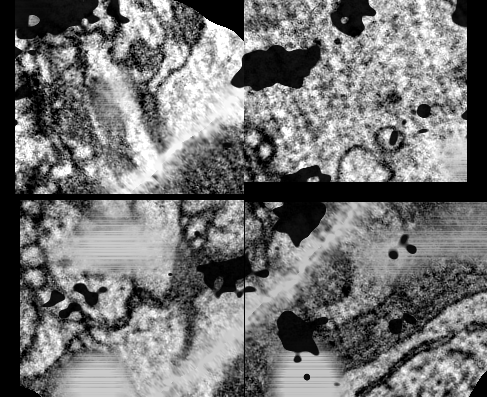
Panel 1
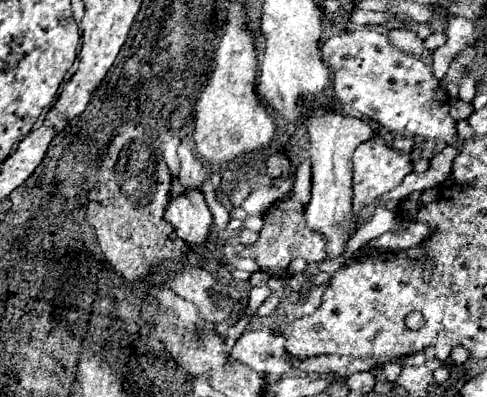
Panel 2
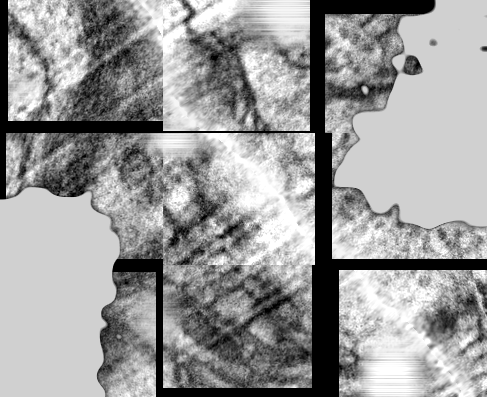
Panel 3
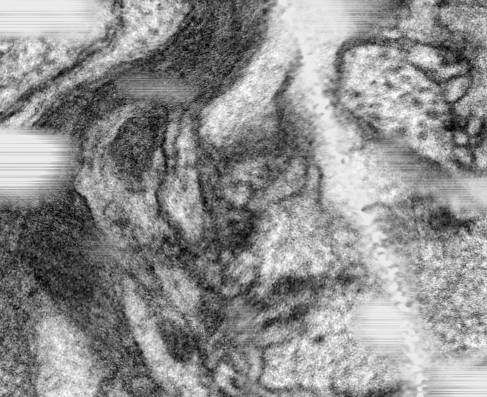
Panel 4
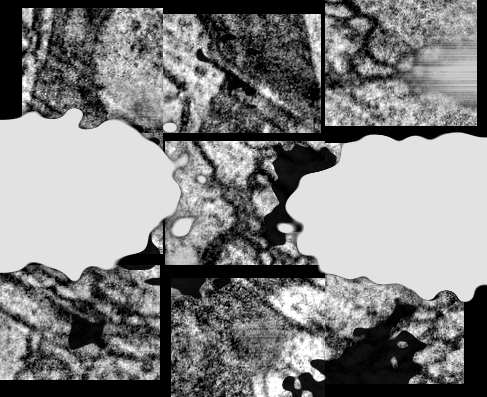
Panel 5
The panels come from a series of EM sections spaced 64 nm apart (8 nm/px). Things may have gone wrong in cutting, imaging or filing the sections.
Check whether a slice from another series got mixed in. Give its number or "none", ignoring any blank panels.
none

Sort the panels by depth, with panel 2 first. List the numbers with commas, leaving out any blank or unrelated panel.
2, 4, 1, 3, 5

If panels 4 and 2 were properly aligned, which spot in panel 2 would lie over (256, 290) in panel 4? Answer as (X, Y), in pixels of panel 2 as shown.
(259, 276)

